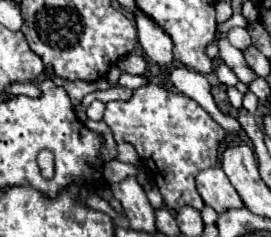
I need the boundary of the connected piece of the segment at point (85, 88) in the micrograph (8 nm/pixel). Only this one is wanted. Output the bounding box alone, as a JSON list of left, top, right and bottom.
[54,78,110,108]

